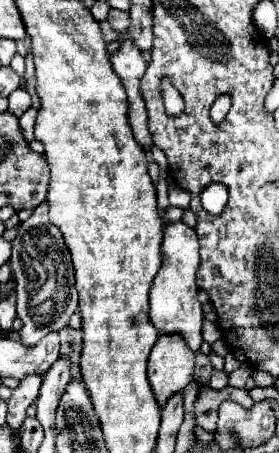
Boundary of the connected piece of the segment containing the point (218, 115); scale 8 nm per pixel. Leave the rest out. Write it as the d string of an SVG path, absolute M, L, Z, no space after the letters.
M218 96L218 100L214 100L210 108L210 118L214 120L214 124L220 124L228 116L230 104L232 104L232 96Z

